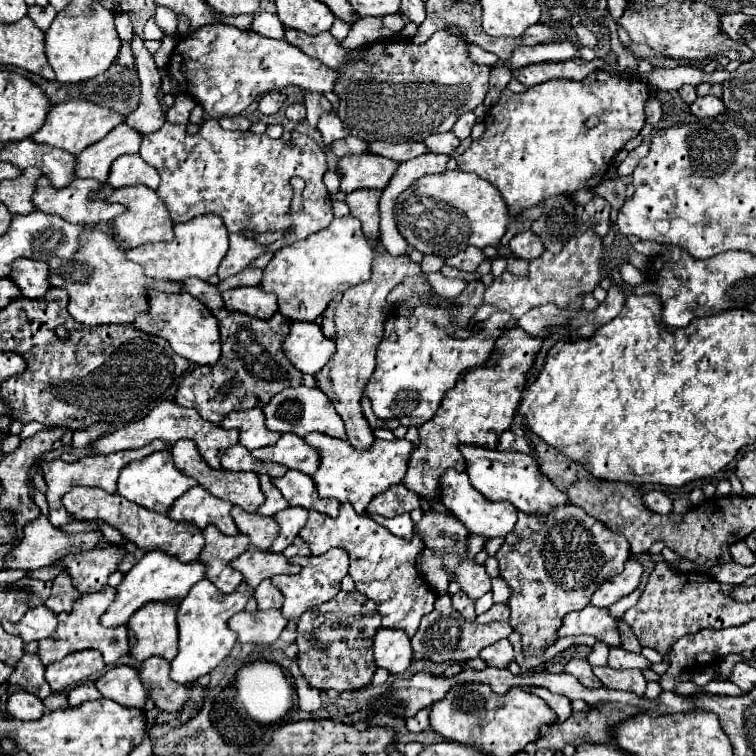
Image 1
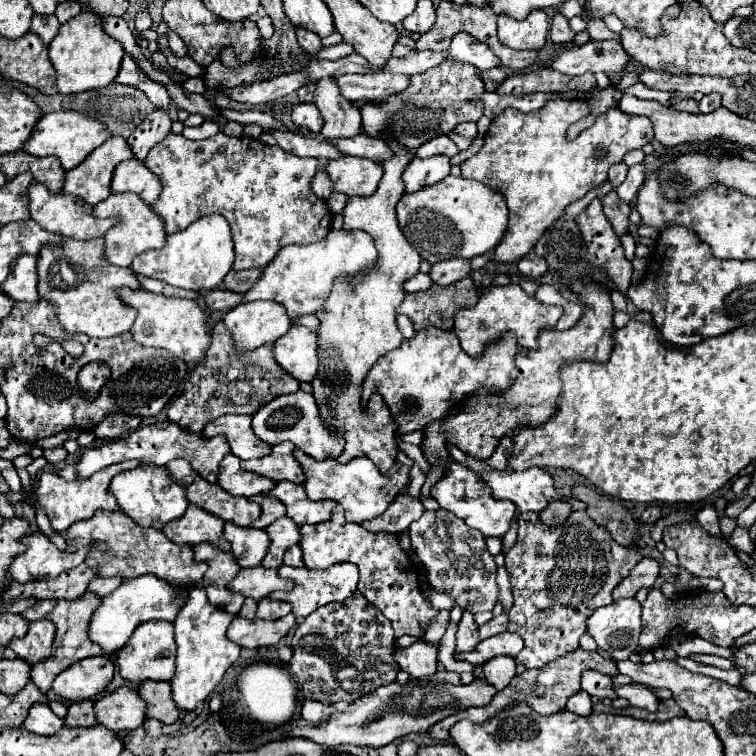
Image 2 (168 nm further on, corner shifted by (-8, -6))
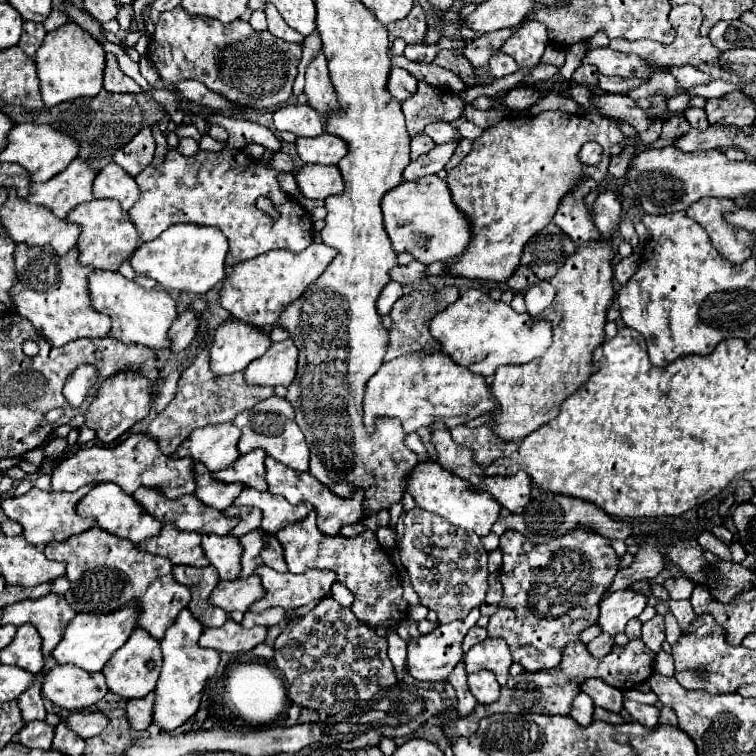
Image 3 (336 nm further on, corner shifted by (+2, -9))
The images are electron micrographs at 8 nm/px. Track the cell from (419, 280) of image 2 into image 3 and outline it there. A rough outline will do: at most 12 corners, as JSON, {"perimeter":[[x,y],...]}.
{"perimeter":[[396,281],[382,289],[376,311],[380,317],[388,315],[398,297],[404,295]]}

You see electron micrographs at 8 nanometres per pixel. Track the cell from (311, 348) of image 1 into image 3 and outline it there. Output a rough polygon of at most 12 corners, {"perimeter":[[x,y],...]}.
{"perimeter":[[292,339],[274,343],[244,371],[248,385],[288,387],[298,351]]}

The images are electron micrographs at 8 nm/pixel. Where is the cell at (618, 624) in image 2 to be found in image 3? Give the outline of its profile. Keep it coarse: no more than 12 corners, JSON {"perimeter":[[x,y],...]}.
{"perimeter":[[614,591],[600,603],[600,627],[612,637],[646,607],[644,593]]}

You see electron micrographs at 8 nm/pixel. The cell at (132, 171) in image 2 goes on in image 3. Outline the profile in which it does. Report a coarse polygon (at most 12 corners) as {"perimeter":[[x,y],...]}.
{"perimeter":[[116,163],[94,179],[94,197],[116,199],[124,211],[138,201],[138,185]]}

